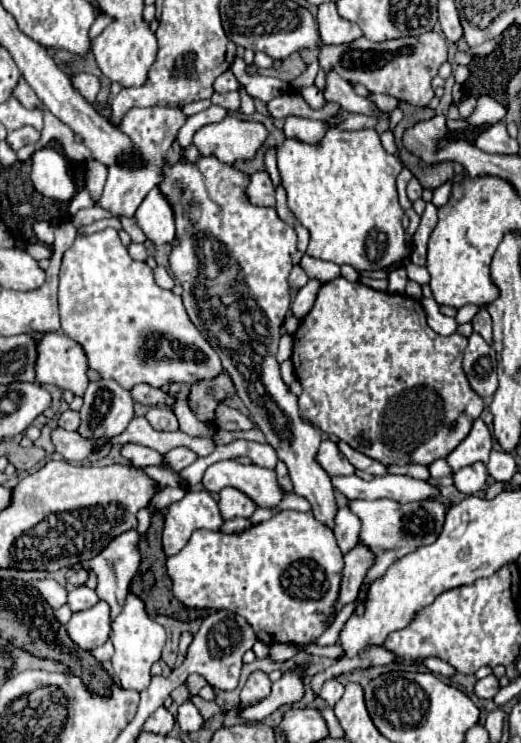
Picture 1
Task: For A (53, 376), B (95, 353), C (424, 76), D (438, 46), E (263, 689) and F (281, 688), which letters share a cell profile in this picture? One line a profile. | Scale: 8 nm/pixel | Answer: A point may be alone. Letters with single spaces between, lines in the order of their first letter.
A
B
C D
E
F

